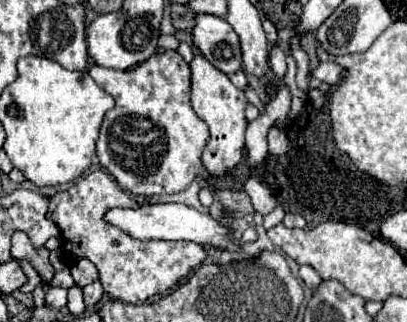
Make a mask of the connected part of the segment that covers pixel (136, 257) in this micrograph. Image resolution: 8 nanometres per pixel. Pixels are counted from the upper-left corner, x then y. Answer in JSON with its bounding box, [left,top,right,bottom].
[47,171,207,303]

